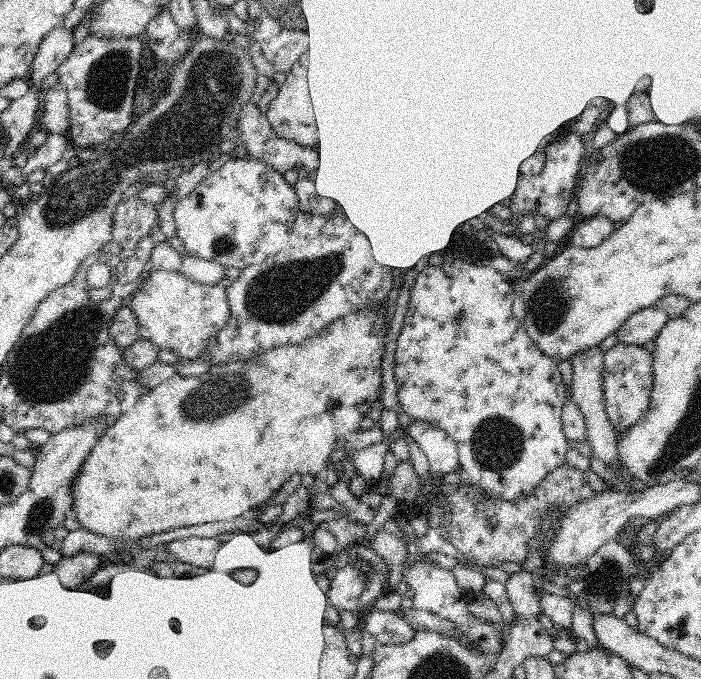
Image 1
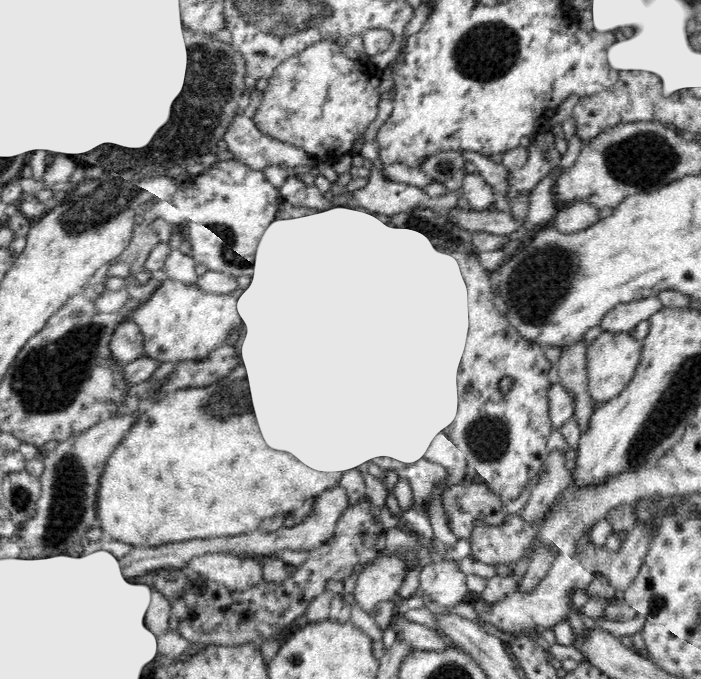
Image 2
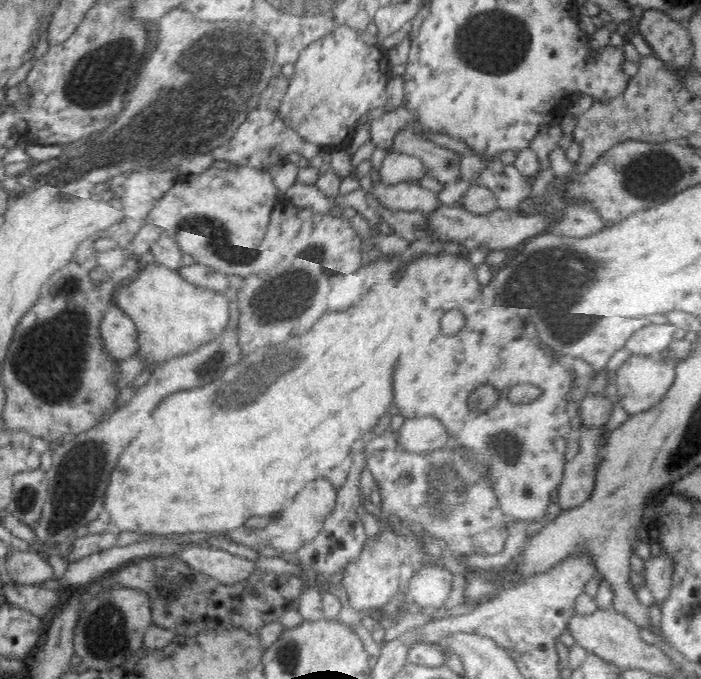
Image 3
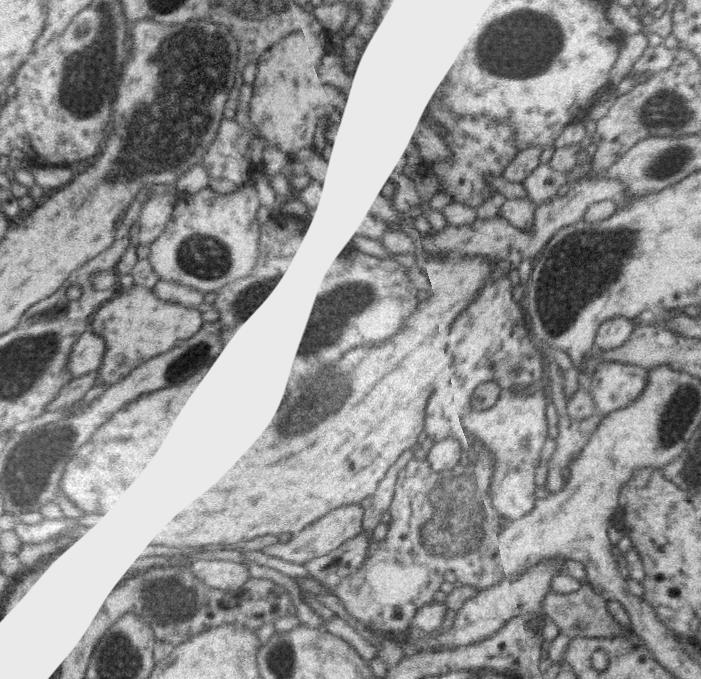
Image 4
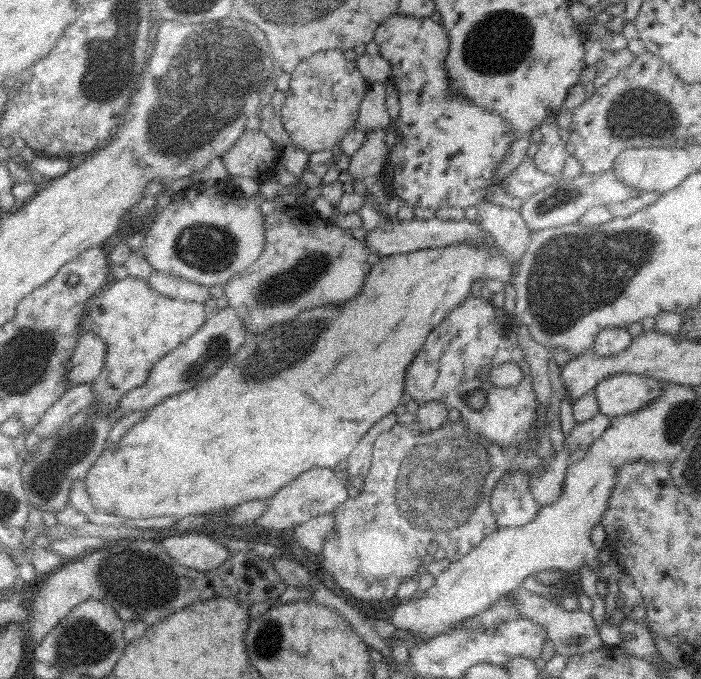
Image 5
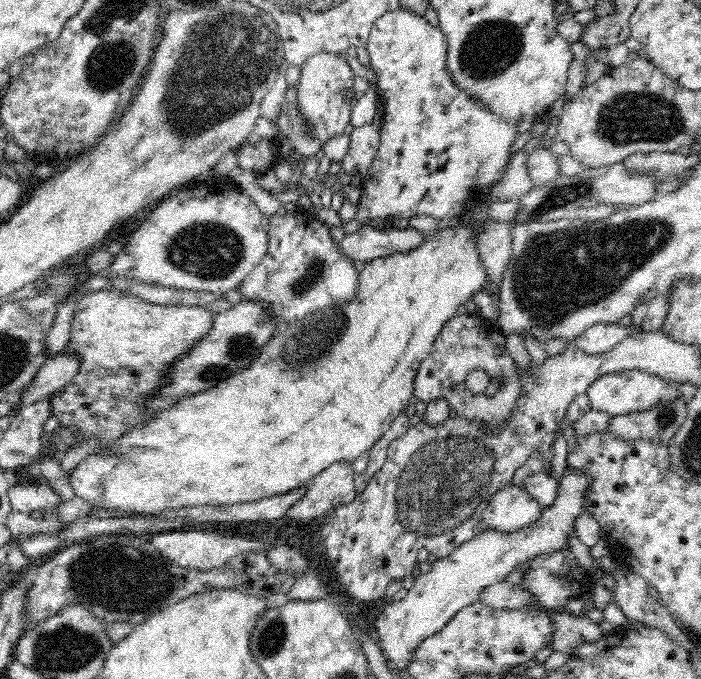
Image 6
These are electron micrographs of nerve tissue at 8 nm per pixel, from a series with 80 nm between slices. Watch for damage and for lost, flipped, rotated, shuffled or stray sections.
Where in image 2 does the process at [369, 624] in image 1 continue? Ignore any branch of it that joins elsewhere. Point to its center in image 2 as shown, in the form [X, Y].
[419, 636]

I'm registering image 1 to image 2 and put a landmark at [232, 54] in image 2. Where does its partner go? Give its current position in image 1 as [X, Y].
[250, 48]

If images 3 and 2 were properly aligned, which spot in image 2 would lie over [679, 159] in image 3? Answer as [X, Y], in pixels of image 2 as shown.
[667, 145]

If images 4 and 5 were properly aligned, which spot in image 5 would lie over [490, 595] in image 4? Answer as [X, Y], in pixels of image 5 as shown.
[476, 564]

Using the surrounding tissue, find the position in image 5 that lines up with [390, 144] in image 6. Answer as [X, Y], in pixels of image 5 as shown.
[398, 139]

